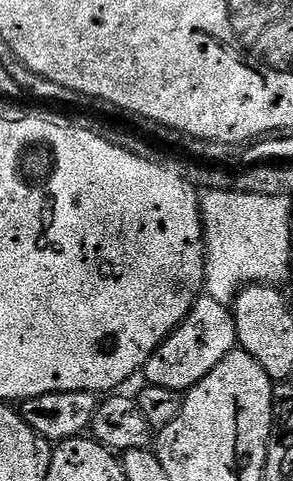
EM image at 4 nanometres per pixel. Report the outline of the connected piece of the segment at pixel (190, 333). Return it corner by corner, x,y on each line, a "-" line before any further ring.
201,295
189,311
187,318
174,330
168,339
153,352
143,369
144,383
163,386
182,394
194,388
229,352
238,347
235,318
230,305
215,302
215,298

